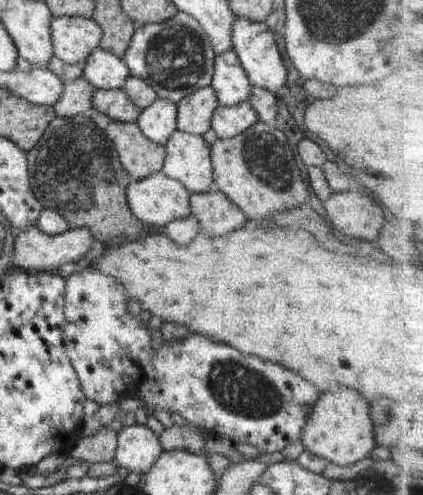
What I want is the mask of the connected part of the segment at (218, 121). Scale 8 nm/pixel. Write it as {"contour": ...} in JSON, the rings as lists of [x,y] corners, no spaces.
{"contour":[[[241,102],[236,106],[219,106],[215,109],[211,118],[211,128],[215,130],[219,139],[233,138],[258,121],[258,114],[250,103]]]}

